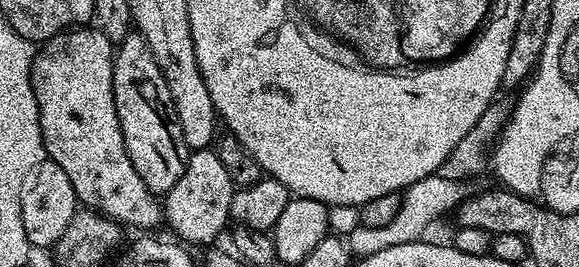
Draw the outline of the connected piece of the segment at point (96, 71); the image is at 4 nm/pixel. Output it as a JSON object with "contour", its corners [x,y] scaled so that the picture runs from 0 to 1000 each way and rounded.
{"contour":[[[128,101],[98,124],[86,154],[62,187],[54,266],[54,311],[60,371],[67,386],[67,461],[74,491],[74,536],[83,599],[109,625],[128,693],[128,723],[142,772],[188,813],[211,846],[231,843],[240,865],[264,865],[282,828],[282,768],[273,727],[263,723],[240,670],[240,640],[219,581],[212,491],[206,476],[206,431],[199,416],[195,352],[197,157],[166,101]]]}

